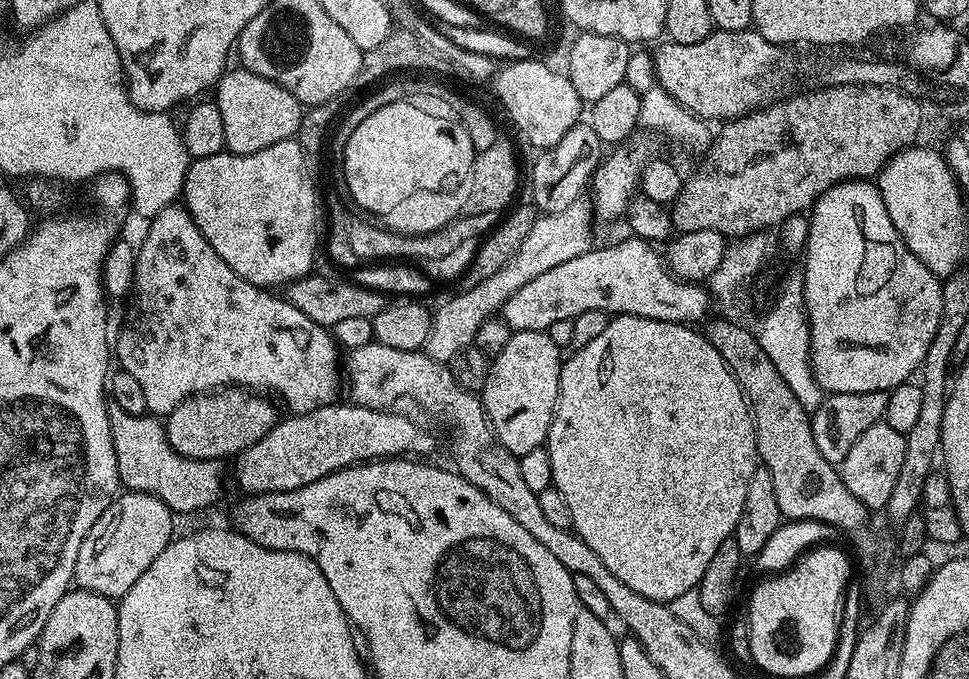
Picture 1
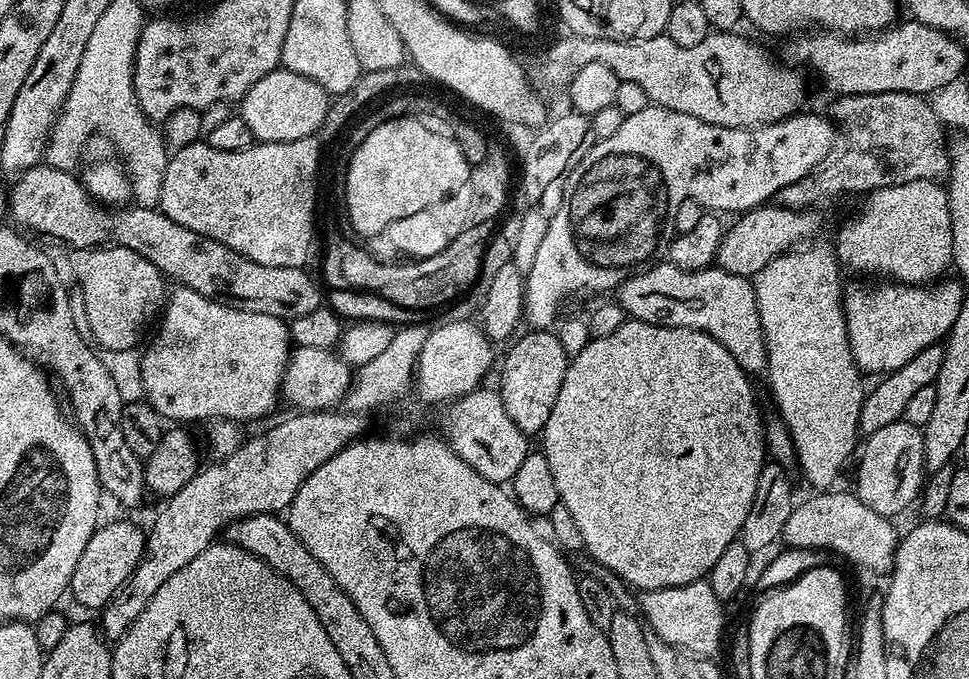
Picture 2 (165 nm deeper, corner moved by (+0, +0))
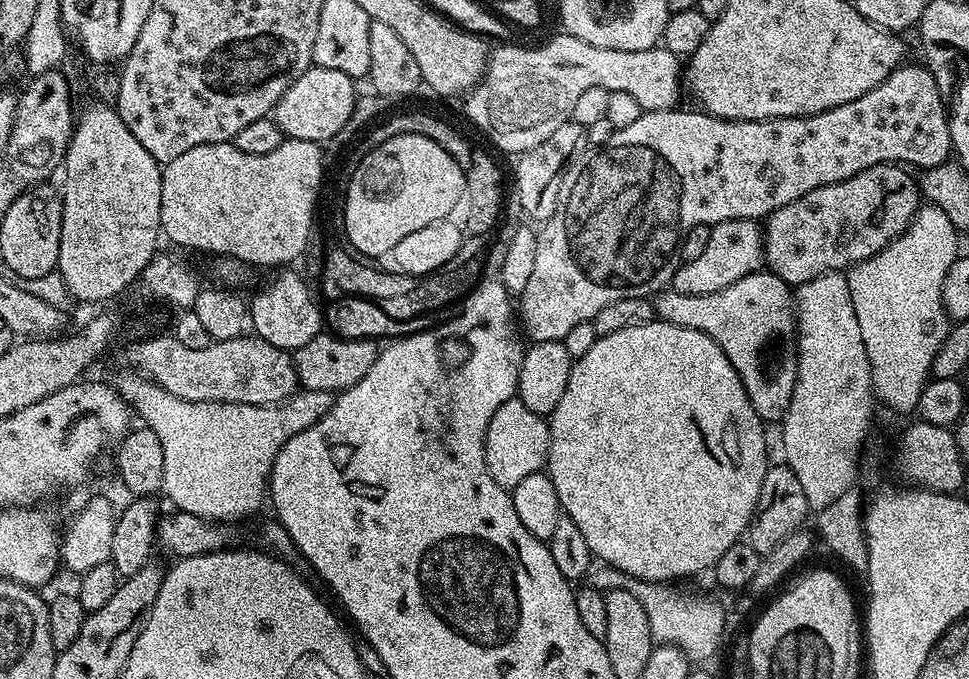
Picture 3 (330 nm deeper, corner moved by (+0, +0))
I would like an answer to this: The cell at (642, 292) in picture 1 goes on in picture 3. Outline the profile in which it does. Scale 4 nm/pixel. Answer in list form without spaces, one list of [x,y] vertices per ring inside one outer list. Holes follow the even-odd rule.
[[[757,270],[746,278],[738,278],[734,286],[714,294],[678,294],[664,290],[655,297],[654,307],[659,319],[706,334],[730,358],[730,366],[738,374],[754,410],[765,422],[783,421],[796,385],[796,314],[793,289],[782,278],[767,270]]]

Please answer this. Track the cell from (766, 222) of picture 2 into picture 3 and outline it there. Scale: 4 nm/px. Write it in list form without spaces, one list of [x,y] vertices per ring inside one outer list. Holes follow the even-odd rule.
[[[875,164],[842,182],[810,190],[810,194],[802,194],[802,198],[771,212],[762,224],[762,260],[767,271],[790,286],[799,286],[827,272],[844,272],[878,254],[907,230],[916,211],[922,206],[919,183],[911,174],[907,167],[898,164]]]

